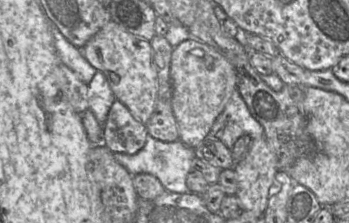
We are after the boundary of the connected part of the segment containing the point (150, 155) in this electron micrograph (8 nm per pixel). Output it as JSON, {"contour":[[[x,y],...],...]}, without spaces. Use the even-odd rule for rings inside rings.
{"contour":[[[149,135],[144,147],[137,153],[126,154],[115,152],[114,157],[133,176],[139,173],[154,175],[159,179],[167,192],[190,192],[186,180],[189,172],[193,169],[193,161],[196,155],[195,150],[185,145],[181,140],[164,142]]]}

